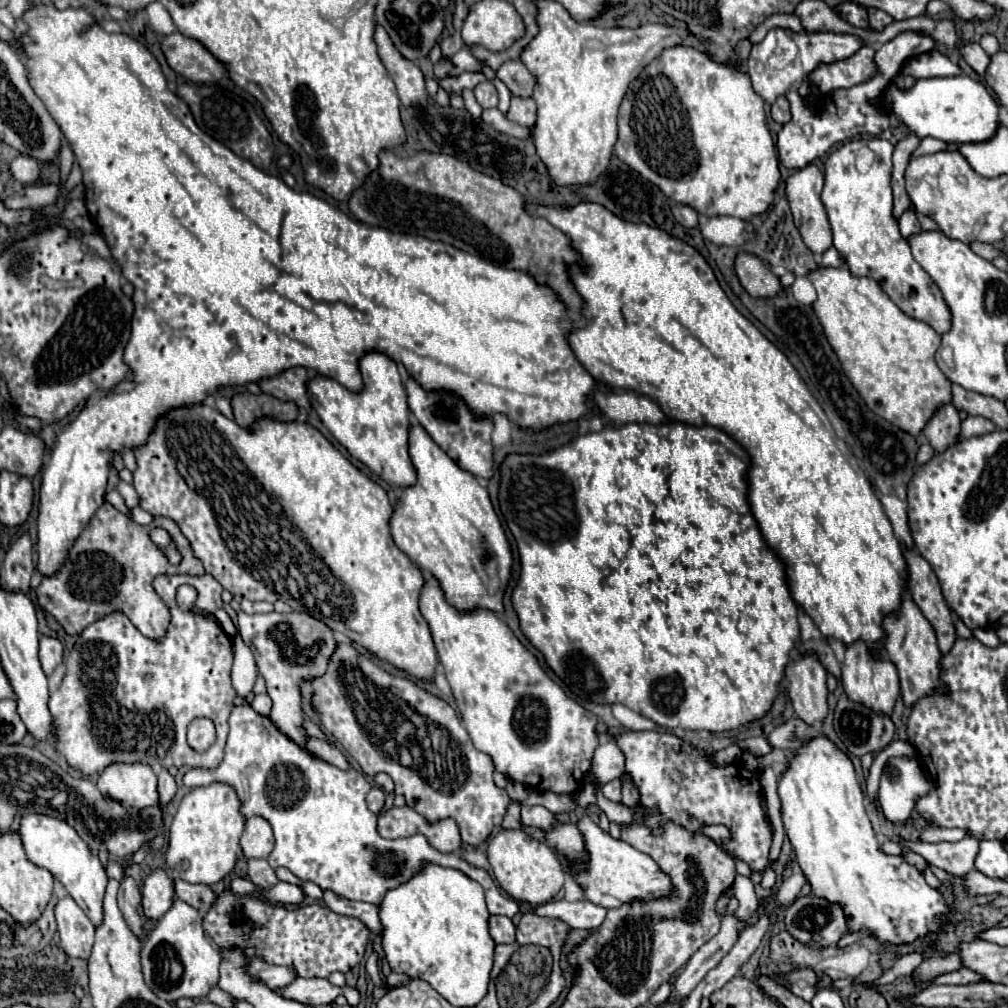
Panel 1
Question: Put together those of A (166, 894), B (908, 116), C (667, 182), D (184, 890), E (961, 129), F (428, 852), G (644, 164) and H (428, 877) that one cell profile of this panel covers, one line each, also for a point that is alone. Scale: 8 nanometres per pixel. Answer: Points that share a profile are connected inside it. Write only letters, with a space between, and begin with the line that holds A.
A
B E
C G
D
F
H

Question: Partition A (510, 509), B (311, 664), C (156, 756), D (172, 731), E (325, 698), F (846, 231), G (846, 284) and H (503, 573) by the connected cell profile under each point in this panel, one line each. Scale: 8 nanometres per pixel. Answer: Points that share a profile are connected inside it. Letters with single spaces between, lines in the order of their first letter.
A
B
C D
E
F
G
H

